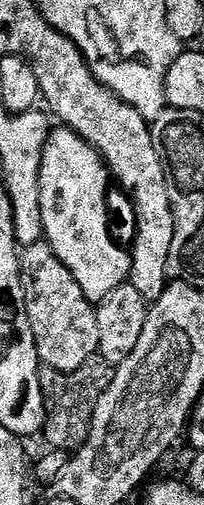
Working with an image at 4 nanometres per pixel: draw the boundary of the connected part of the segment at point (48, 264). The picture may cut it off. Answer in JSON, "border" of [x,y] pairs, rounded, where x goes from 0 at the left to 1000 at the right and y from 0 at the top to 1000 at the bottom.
{"border":[[[216,477],[137,483],[98,499],[103,554],[123,574],[123,610],[172,659],[181,705],[216,725],[275,735],[363,735],[480,701],[485,644],[461,602],[387,572],[328,525]]]}

